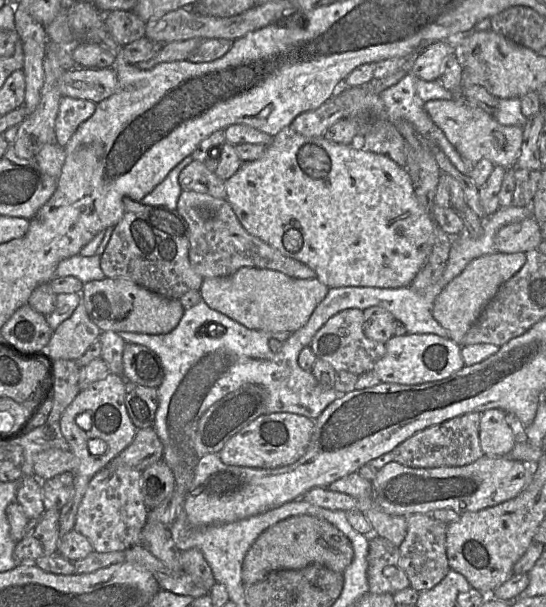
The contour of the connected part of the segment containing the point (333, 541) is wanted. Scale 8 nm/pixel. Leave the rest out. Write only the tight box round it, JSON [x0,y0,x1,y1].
[242,515,352,586]

